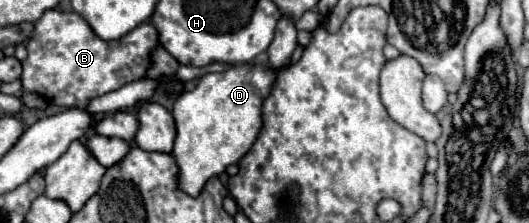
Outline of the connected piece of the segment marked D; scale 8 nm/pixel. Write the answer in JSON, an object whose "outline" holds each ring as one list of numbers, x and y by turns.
{"outline":[[264,62,232,66,230,70,224,70,224,72,204,74,194,90,182,92,176,98,172,108,174,120,176,120,176,142,174,142,172,156,178,164,178,188,182,192,196,198,210,178,220,176,230,164,236,164,252,148,262,126,262,114,260,114,262,100,268,96,274,84,274,76,276,76,276,70]]}

